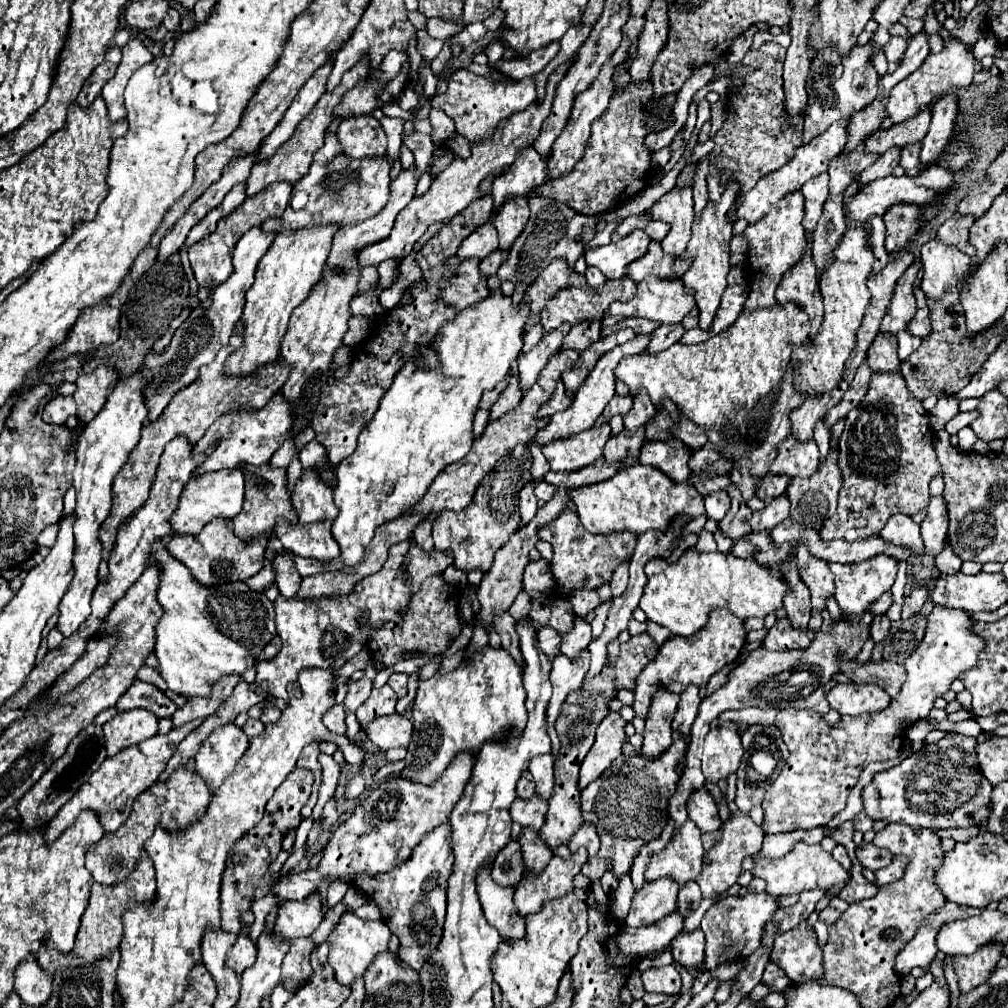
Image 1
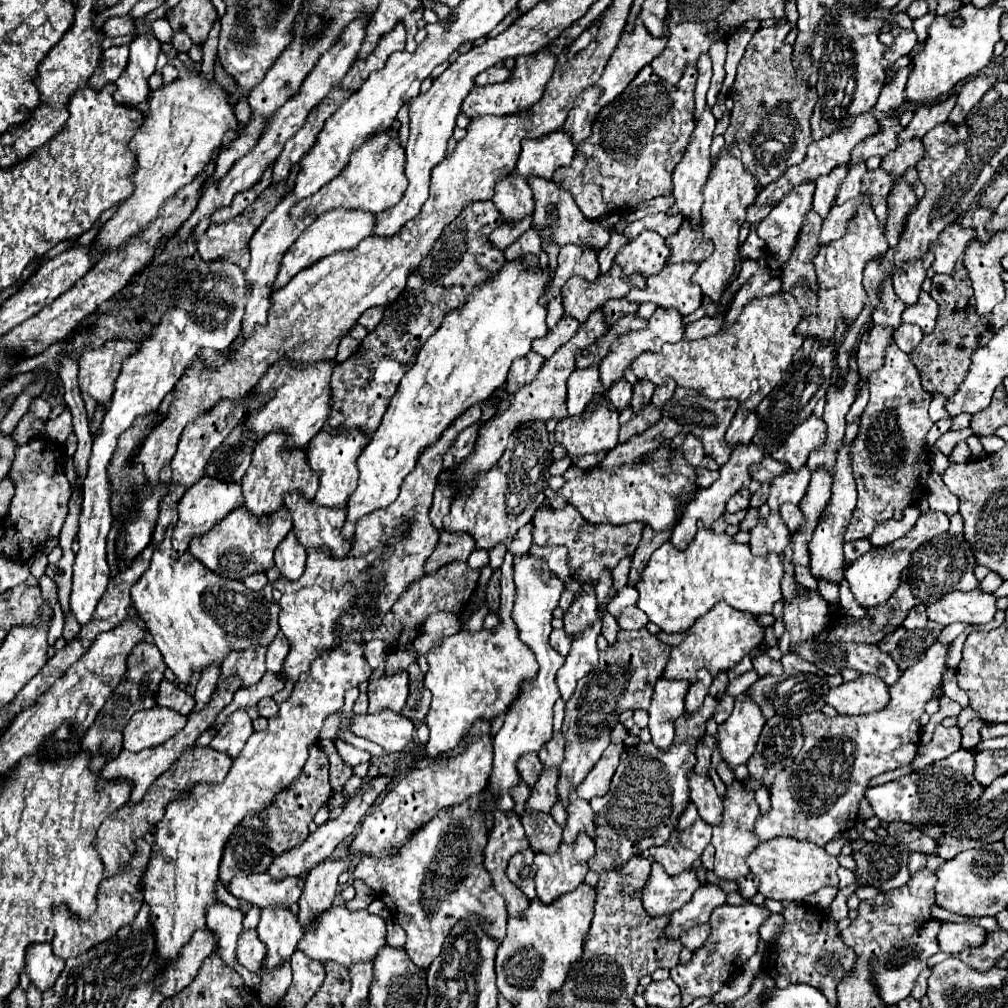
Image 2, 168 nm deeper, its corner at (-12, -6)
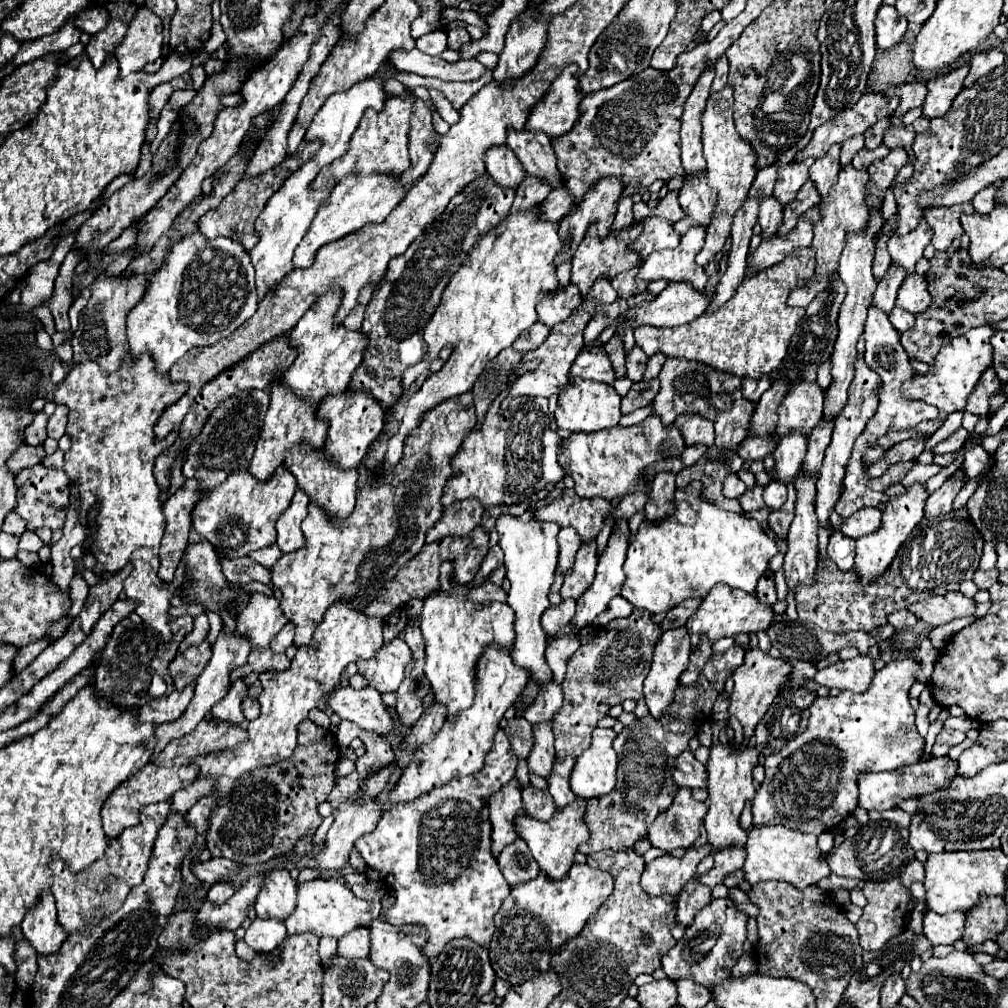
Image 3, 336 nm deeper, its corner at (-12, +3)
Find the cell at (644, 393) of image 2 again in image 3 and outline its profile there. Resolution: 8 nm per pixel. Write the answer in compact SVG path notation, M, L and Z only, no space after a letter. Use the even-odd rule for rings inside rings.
M637 345L625 355L625 363L627 363L627 377L631 381L641 381L643 379L643 371L645 371L645 361L647 355L643 353L643 349L639 349Z

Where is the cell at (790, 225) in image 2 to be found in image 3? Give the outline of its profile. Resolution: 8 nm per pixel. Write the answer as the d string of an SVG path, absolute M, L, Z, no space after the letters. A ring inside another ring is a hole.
M815 159L805 161L791 161L779 167L777 171L777 183L773 189L773 195L781 201L781 205L787 205L787 201L795 199L795 193L799 191L799 185L809 179L809 167Z

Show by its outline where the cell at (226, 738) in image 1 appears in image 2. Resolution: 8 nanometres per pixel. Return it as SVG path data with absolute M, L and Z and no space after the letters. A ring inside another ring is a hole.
M239 710L235 714L231 714L227 726L223 726L223 730L217 732L217 736L211 740L209 746L217 752L229 754L235 760L241 754L241 750L247 744L247 738L251 734L253 734L251 718L247 716L245 710Z

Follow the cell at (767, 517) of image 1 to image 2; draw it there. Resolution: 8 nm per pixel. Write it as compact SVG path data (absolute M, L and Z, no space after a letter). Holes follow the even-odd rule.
M803 466L803 470L791 470L791 474L783 474L781 478L775 478L775 482L771 482L771 490L767 498L767 506L771 508L771 512L777 512L787 502L799 506L807 494L809 478L811 472L807 470L807 466Z

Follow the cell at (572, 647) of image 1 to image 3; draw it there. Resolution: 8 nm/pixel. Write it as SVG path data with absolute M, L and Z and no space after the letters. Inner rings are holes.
M587 541L579 547L575 565L565 573L565 581L561 587L563 599L577 599L587 591L587 585L595 579L595 567L597 567L597 543Z

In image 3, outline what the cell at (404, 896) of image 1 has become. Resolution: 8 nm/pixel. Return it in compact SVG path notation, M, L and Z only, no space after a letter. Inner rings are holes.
M503 729L495 733L495 743L491 751L485 755L485 765L479 773L451 779L447 785L435 787L433 791L407 801L391 805L375 831L365 833L355 843L357 851L365 859L365 863L381 873L383 885L395 891L395 905L385 911L387 921L395 927L419 923L429 929L429 941L423 947L423 953L433 959L437 957L445 945L457 937L469 937L477 945L489 949L489 941L495 933L493 915L499 911L503 899L511 893L505 877L499 873L499 865L491 853L491 821L489 821L489 797L507 783L517 769L517 755L513 753L507 735Z

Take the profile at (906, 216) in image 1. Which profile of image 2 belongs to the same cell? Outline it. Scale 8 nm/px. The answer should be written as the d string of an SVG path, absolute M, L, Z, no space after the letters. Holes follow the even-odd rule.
M899 178L899 182L893 184L891 198L887 198L889 216L887 216L885 230L887 230L887 240L889 240L891 248L895 248L899 244L903 226L907 222L907 216L913 212L915 204L917 204L917 198L915 198L913 186L907 184L903 178Z

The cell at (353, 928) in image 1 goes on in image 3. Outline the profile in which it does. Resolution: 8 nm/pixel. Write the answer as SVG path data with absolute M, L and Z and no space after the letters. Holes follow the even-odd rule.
M311 879L305 883L299 883L297 887L297 907L295 911L287 917L285 927L289 935L295 933L315 933L319 937L331 935L331 937L343 937L343 933L349 933L355 927L369 927L373 919L377 919L381 913L381 903L369 903L363 899L357 899L351 889L337 881L337 879Z

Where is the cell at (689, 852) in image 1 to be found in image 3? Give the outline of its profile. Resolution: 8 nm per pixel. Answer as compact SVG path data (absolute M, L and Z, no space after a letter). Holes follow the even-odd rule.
M681 787L671 803L653 825L647 827L647 839L653 847L671 851L677 847L691 847L699 837L699 825L707 815L707 805L695 801L691 789Z

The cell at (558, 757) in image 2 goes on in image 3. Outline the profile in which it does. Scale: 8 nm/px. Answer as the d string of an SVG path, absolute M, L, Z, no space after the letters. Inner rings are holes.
M555 681L543 683L539 687L539 695L537 699L525 709L523 717L529 723L541 723L541 721L551 721L555 711L559 709L559 705L563 703L563 691L561 685Z

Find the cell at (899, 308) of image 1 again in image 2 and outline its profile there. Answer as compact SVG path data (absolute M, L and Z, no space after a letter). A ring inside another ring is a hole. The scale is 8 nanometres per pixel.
M929 250L923 256L923 262L913 262L911 266L907 266L907 270L899 270L899 274L895 274L893 290L905 306L917 304L921 284L927 278L927 270L931 268L931 264L933 264L933 254Z

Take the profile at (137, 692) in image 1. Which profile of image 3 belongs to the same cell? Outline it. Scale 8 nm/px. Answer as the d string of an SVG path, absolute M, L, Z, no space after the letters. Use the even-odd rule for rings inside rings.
M203 639L199 643L199 647L191 645L183 653L177 653L169 665L169 673L173 677L175 689L183 689L187 685L193 685L193 681L205 669L209 659L211 659L211 645L207 643L207 639Z

